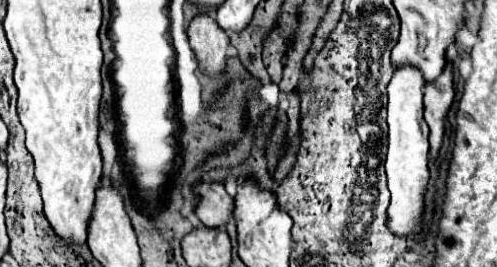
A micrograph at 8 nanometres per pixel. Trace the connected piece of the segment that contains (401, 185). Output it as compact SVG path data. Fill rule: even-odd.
M412 65L396 67L394 77L388 83L388 161L384 167L392 195L388 207L388 225L396 235L410 235L422 227L420 213L428 183L428 125L422 113L424 83L422 71Z

